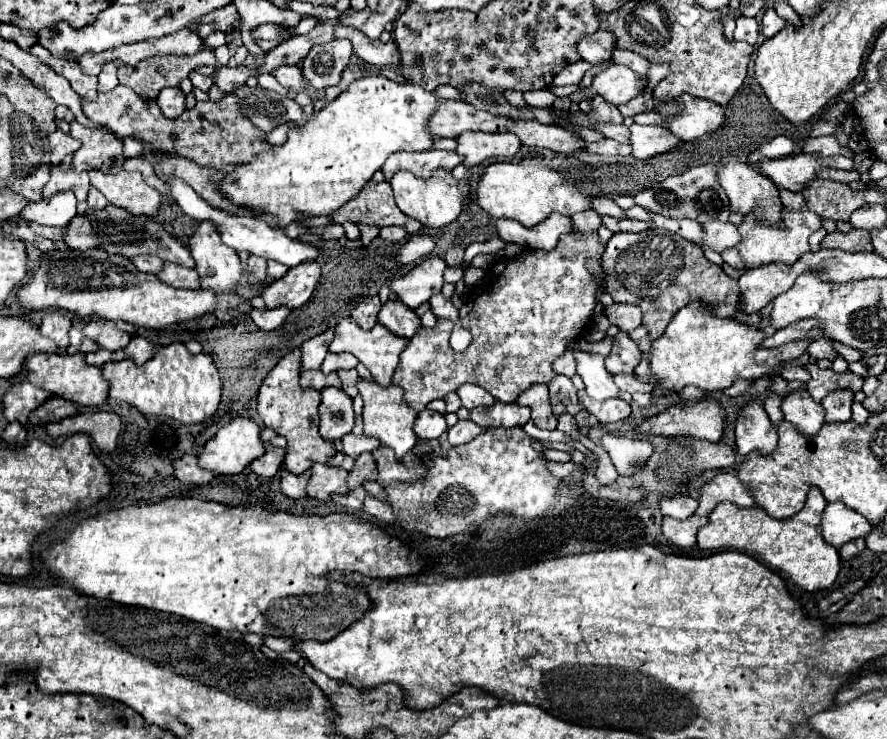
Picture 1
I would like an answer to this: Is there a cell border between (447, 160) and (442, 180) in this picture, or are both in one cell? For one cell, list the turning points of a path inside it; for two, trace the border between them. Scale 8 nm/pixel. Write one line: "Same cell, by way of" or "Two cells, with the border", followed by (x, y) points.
Two cells, with the border (390, 182), (397, 171), (408, 171), (413, 173), (415, 177), (424, 180), (429, 180), (437, 169), (452, 172)

